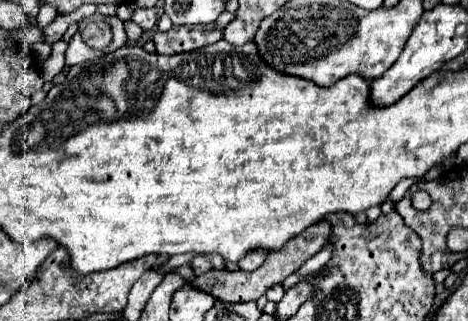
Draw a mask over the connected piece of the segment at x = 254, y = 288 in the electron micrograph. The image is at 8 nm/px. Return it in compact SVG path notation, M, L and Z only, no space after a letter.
M321 221L321 225L311 225L309 229L305 229L305 233L301 233L301 237L293 237L293 241L289 241L289 245L285 245L285 249L279 249L277 253L269 253L267 261L259 269L255 269L255 271L211 269L211 271L195 277L193 285L197 285L199 289L205 289L219 301L227 301L227 303L257 301L259 297L263 297L267 293L269 287L281 283L285 277L289 277L293 271L297 271L309 257L313 257L317 251L321 251L325 247L325 243L329 241L329 233L331 233L331 223Z

